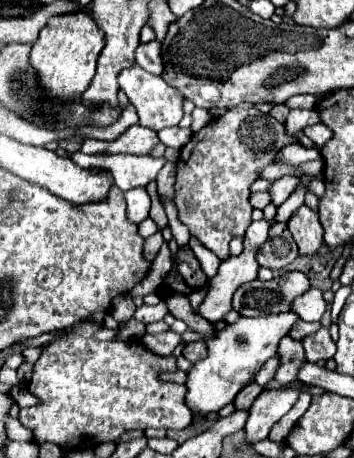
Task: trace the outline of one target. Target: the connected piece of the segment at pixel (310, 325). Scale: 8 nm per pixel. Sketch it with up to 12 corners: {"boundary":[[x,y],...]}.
{"boundary":[[304,322],[292,326],[288,336],[302,340],[320,328],[320,322]]}

